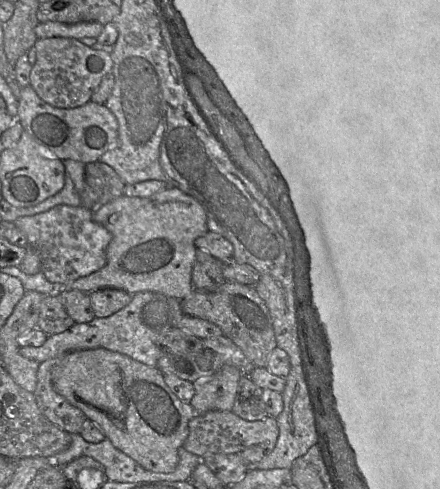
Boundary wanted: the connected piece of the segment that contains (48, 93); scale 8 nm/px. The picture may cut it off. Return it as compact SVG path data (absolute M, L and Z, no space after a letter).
M74 38L37 39L33 47L36 62L30 73L30 86L44 102L57 108L76 108L91 101L102 78L112 72L109 53L93 50Z

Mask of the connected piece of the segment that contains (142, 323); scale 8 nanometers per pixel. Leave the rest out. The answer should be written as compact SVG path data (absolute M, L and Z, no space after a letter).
M139 292L132 295L131 301L127 306L113 315L105 318L95 317L88 323L75 323L66 331L49 336L42 346L20 347L19 353L25 358L42 363L48 359L62 358L67 353L75 350L105 348L107 350L126 355L147 366L157 367L159 358L164 354L160 348L160 337L170 329L177 328L177 325L183 316L184 313L180 300L157 292Z

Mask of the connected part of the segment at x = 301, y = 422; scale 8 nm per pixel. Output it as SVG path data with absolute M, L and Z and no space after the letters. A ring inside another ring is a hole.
M291 366L289 374L285 377L286 386L281 392L283 398L283 411L275 417L278 427L279 436L273 451L261 462L252 465L258 469L291 469L294 461L307 453L309 448L316 444L316 432L314 417L310 407L306 385L303 379L300 366Z

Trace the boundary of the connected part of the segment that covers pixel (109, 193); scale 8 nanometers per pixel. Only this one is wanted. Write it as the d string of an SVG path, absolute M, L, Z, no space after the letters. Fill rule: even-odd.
M102 162L85 165L85 183L90 199L97 205L104 205L124 195L125 184L112 167Z

